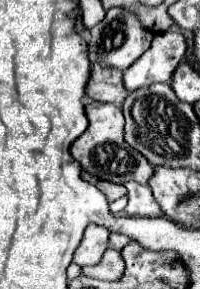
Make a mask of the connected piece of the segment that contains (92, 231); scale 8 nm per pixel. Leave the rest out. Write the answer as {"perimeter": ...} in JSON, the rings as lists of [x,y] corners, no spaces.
{"perimeter":[[[88,226],[84,232],[84,238],[80,242],[80,246],[74,252],[74,262],[78,266],[92,266],[98,264],[104,250],[106,250],[106,240],[108,240],[108,232],[106,228],[100,226]]]}

